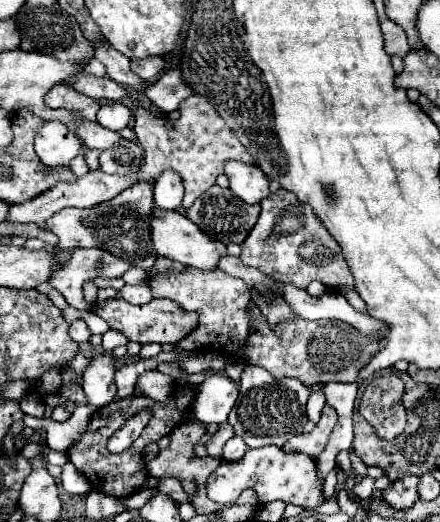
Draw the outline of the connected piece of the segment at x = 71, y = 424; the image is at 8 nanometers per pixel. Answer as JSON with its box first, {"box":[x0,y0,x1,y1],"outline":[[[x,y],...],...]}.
{"box":[23,405,95,453],"outline":[[[83,405],[83,407],[77,407],[73,411],[73,415],[63,423],[57,423],[53,419],[37,419],[37,417],[29,417],[29,415],[23,417],[23,423],[25,423],[25,427],[31,427],[35,431],[45,429],[47,445],[55,451],[67,453],[83,437],[83,431],[85,431],[89,419],[93,417],[93,413],[95,413],[95,407]]]}

